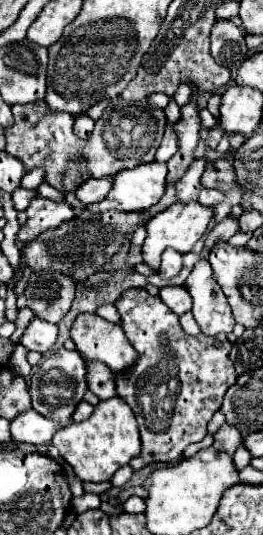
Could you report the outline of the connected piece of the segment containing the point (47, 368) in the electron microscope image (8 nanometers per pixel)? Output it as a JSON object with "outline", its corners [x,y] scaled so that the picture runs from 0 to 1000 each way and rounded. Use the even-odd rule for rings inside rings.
{"outline":[[[228,650],[205,665],[175,669],[160,684],[122,699],[122,714],[114,714],[122,763],[236,800],[243,793],[266,789],[266,778],[281,774],[289,755],[312,748],[327,729],[335,729],[335,714],[327,714],[319,669],[289,654]]]}

